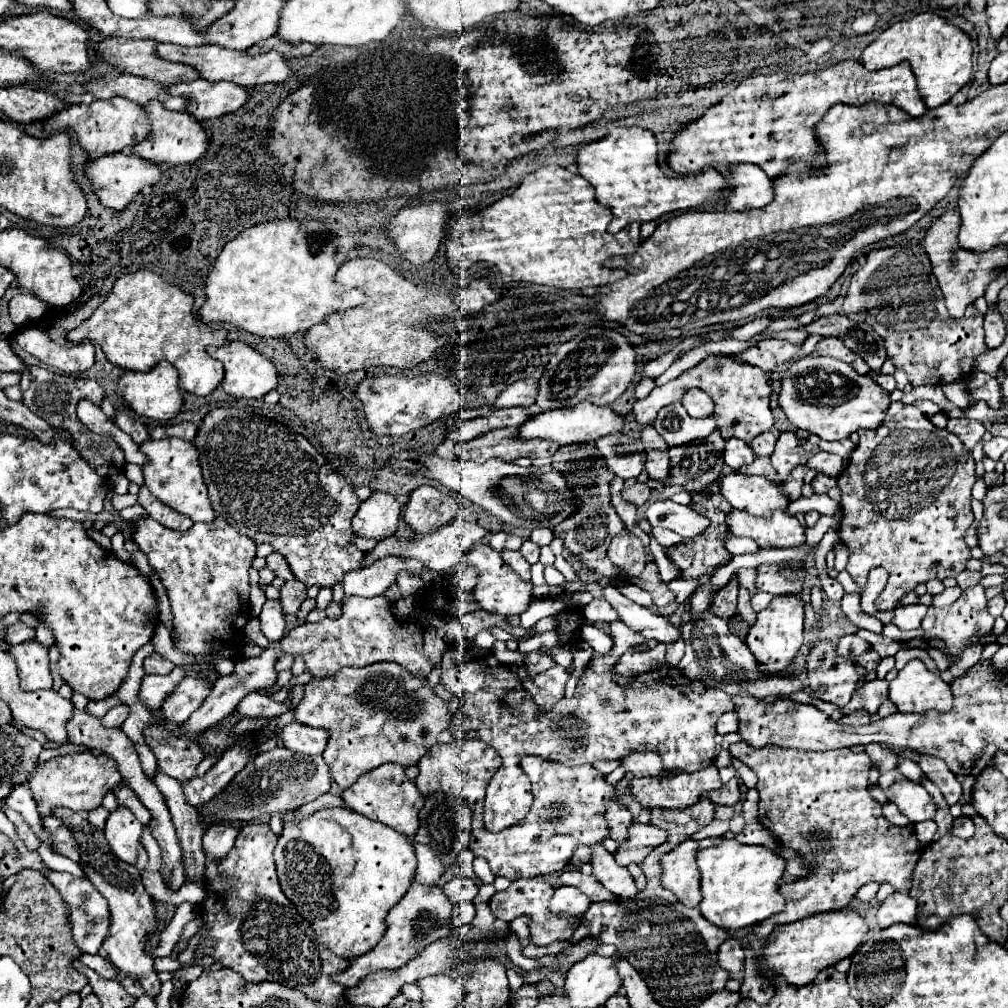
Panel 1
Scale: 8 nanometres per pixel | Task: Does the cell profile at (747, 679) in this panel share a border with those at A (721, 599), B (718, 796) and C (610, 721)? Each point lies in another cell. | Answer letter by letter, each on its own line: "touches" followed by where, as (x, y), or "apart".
A: touches (717, 615)
B: apart
C: touches (701, 682)

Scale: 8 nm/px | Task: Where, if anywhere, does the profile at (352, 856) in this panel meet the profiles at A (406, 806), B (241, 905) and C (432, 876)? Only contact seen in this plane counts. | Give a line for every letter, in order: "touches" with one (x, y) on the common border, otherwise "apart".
A: touches (379, 821)
B: touches (297, 909)
C: touches (416, 861)

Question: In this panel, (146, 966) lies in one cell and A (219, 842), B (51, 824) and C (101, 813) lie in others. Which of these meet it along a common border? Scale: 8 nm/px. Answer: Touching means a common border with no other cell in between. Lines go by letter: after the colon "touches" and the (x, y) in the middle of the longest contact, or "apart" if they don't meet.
A: apart
B: touches (70, 832)
C: touches (90, 822)

